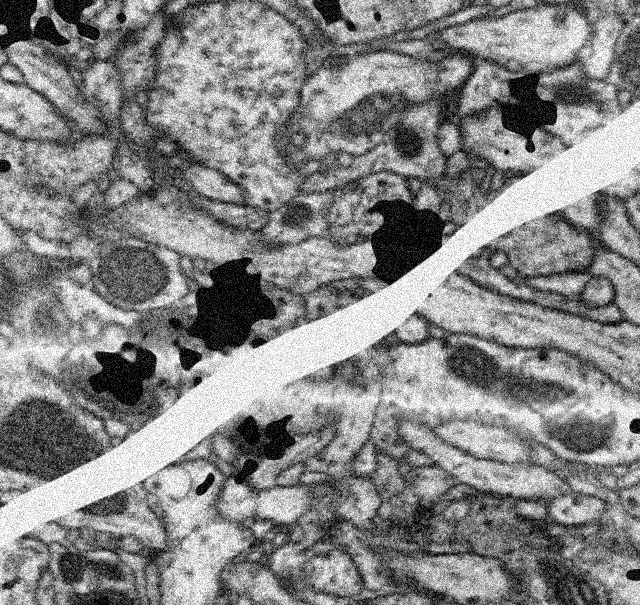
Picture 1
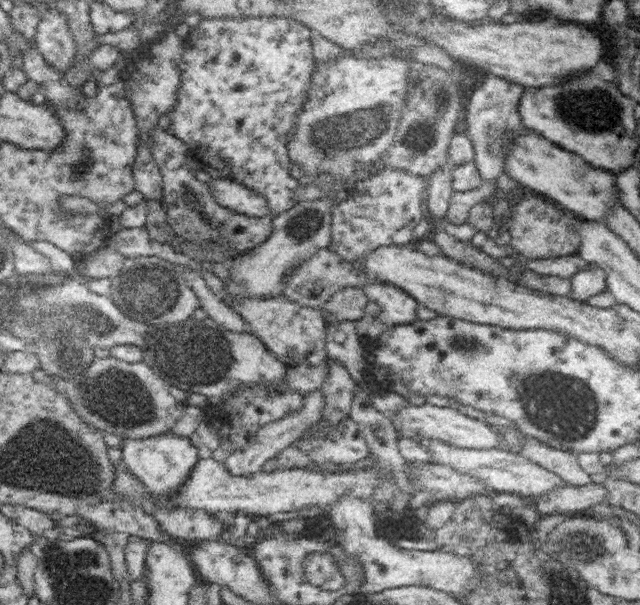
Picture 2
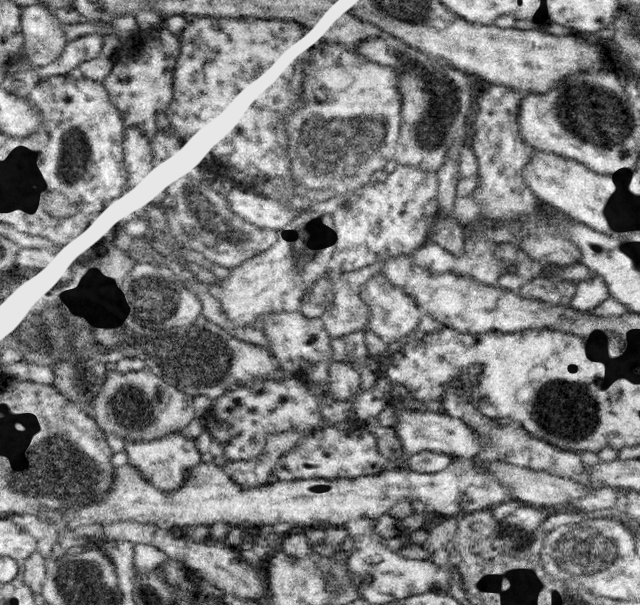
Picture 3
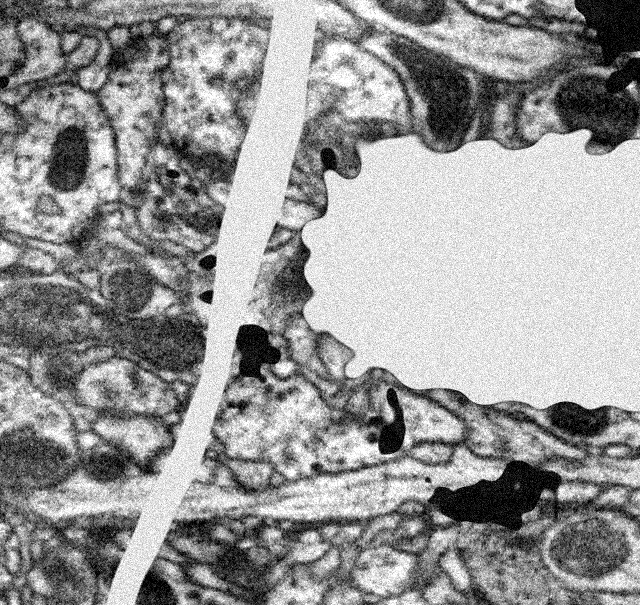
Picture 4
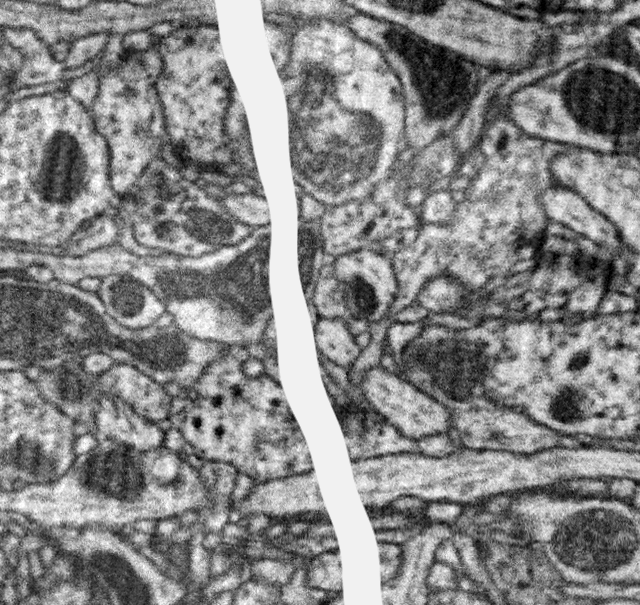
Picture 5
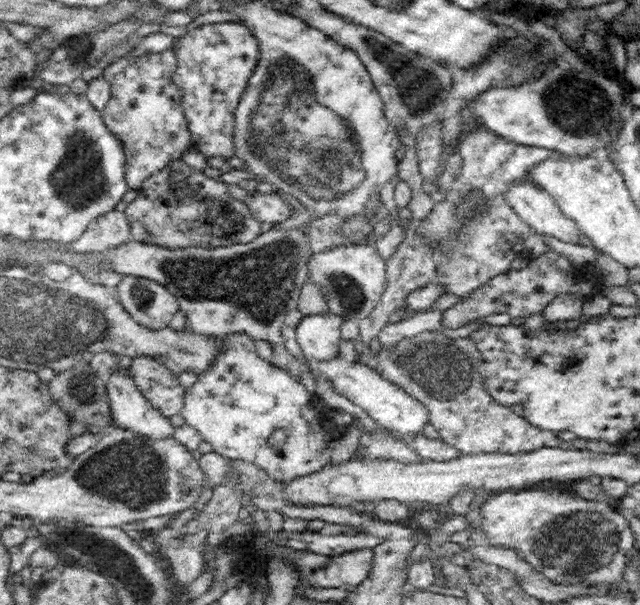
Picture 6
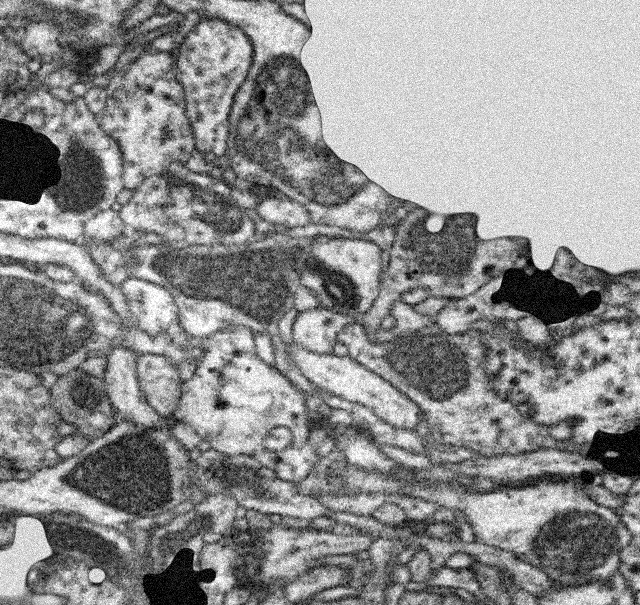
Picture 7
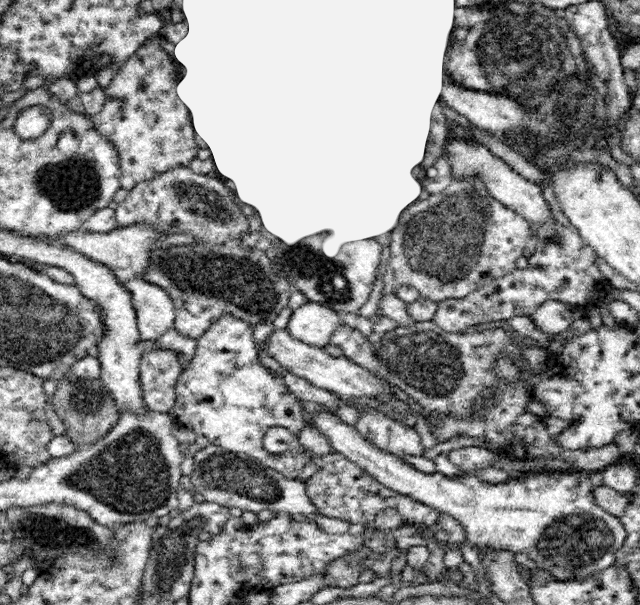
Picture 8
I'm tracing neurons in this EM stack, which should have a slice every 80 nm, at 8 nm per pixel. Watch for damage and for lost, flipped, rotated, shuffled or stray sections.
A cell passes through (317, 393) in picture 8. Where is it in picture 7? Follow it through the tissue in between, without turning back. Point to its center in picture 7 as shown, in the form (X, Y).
(254, 286)

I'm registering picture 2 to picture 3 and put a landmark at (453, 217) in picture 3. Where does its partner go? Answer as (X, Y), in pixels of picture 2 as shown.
(446, 210)

